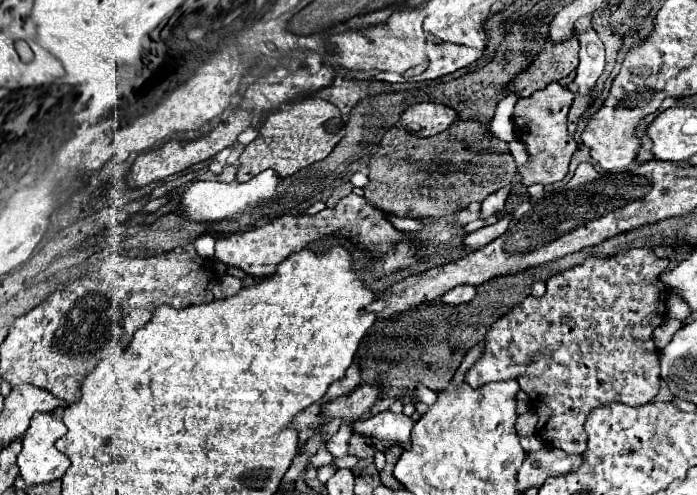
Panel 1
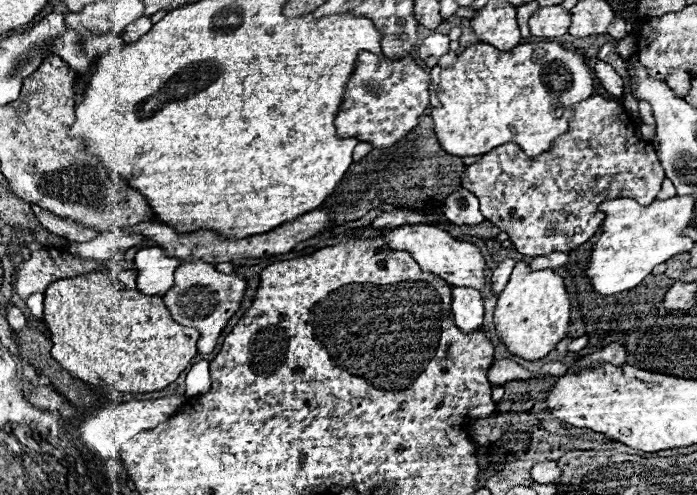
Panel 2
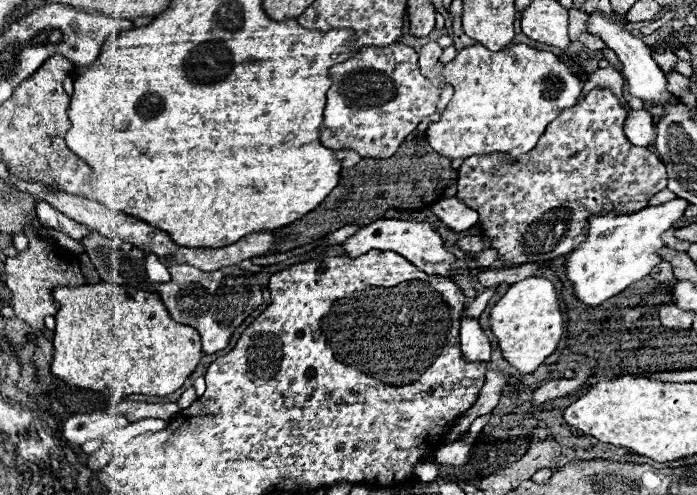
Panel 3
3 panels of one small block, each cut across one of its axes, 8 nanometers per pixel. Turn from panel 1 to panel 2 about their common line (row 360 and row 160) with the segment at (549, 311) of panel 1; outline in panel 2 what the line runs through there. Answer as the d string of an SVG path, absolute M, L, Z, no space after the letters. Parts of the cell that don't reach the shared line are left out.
M590 96L584 102L574 104L574 116L568 132L558 136L548 152L530 158L520 152L516 144L502 144L480 156L478 162L464 170L462 188L470 190L480 200L482 216L506 232L520 254L534 258L552 252L570 252L590 240L604 220L604 214L598 212L598 206L604 200L632 198L642 206L652 204L664 178L666 174L656 158L654 146L634 136L634 122L624 106L604 96Z

